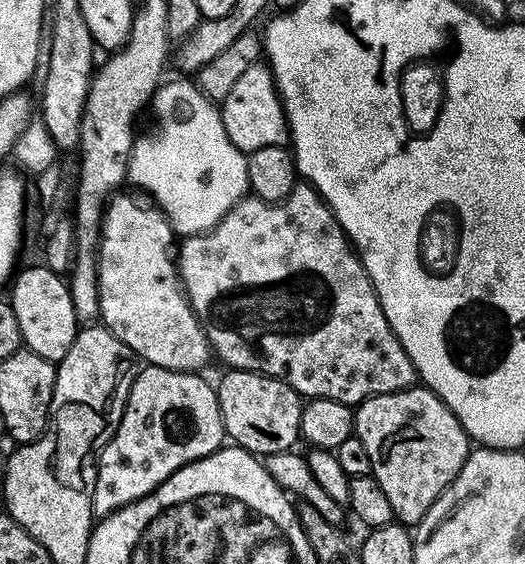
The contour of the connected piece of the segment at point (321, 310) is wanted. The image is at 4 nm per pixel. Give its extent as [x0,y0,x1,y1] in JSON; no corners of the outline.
[177,183,417,407]

